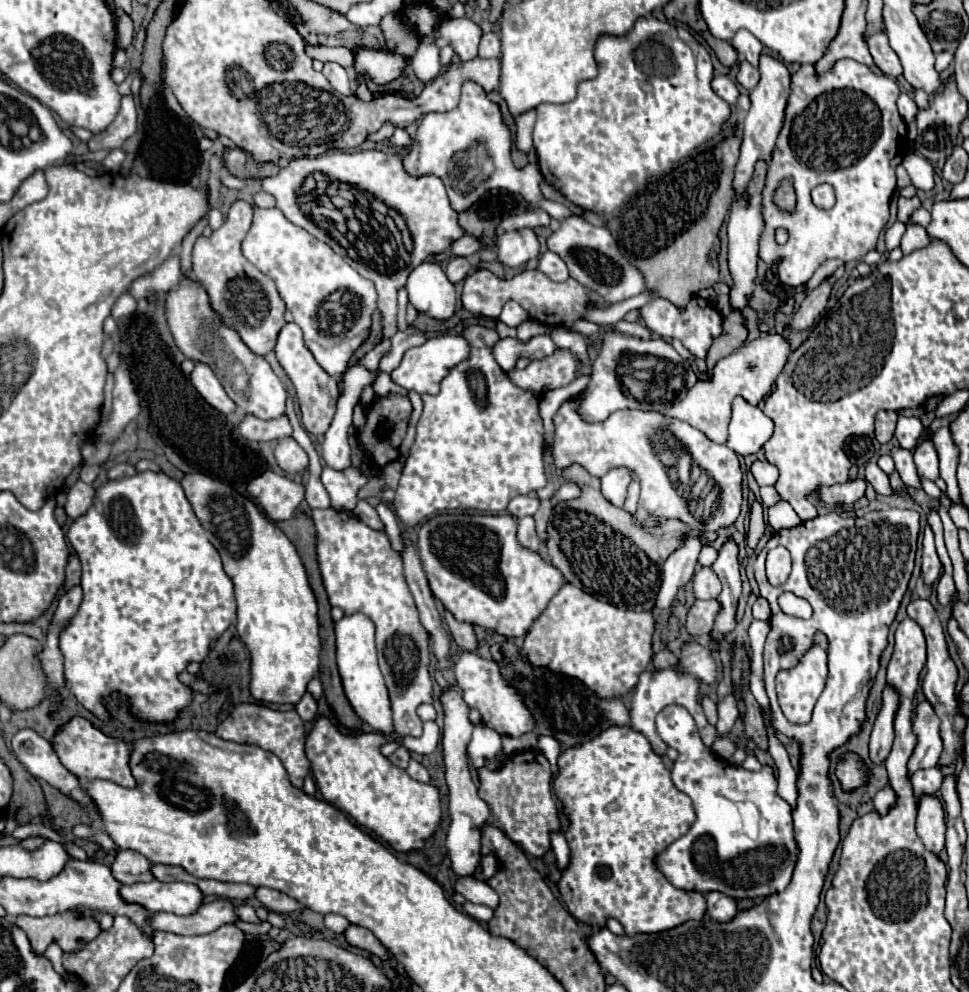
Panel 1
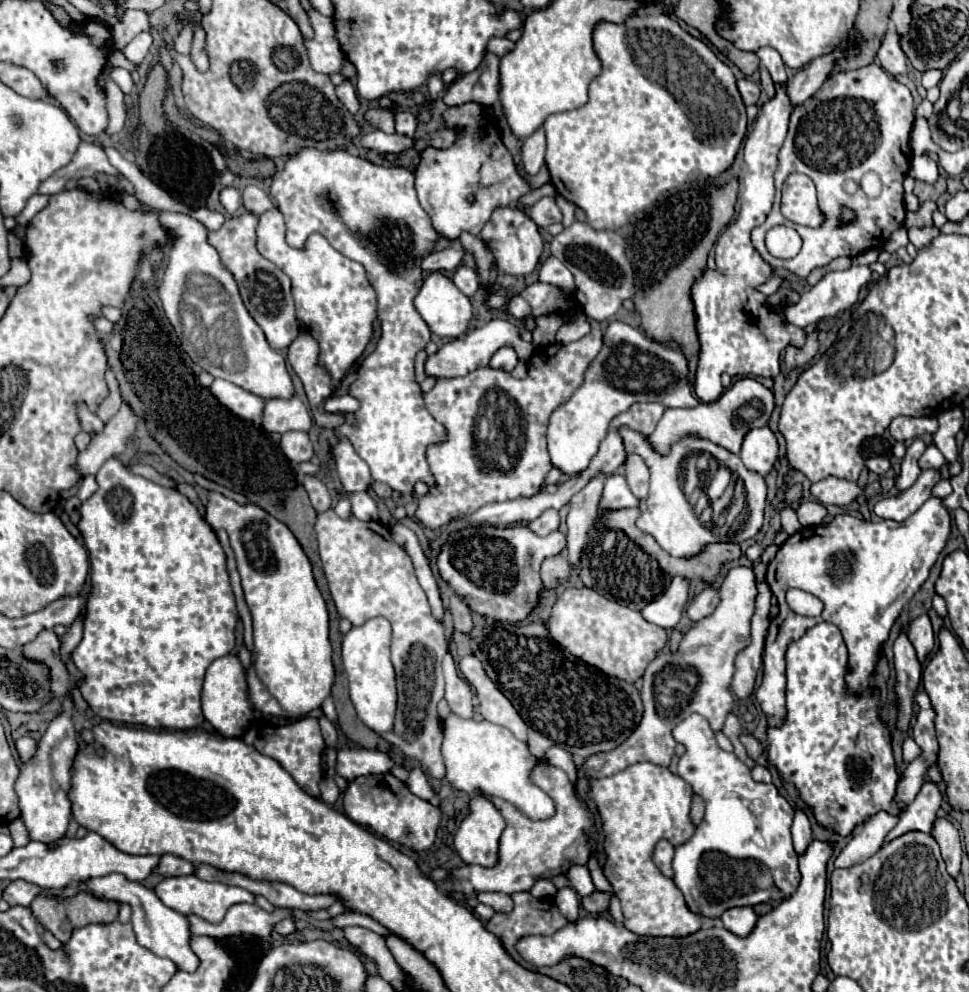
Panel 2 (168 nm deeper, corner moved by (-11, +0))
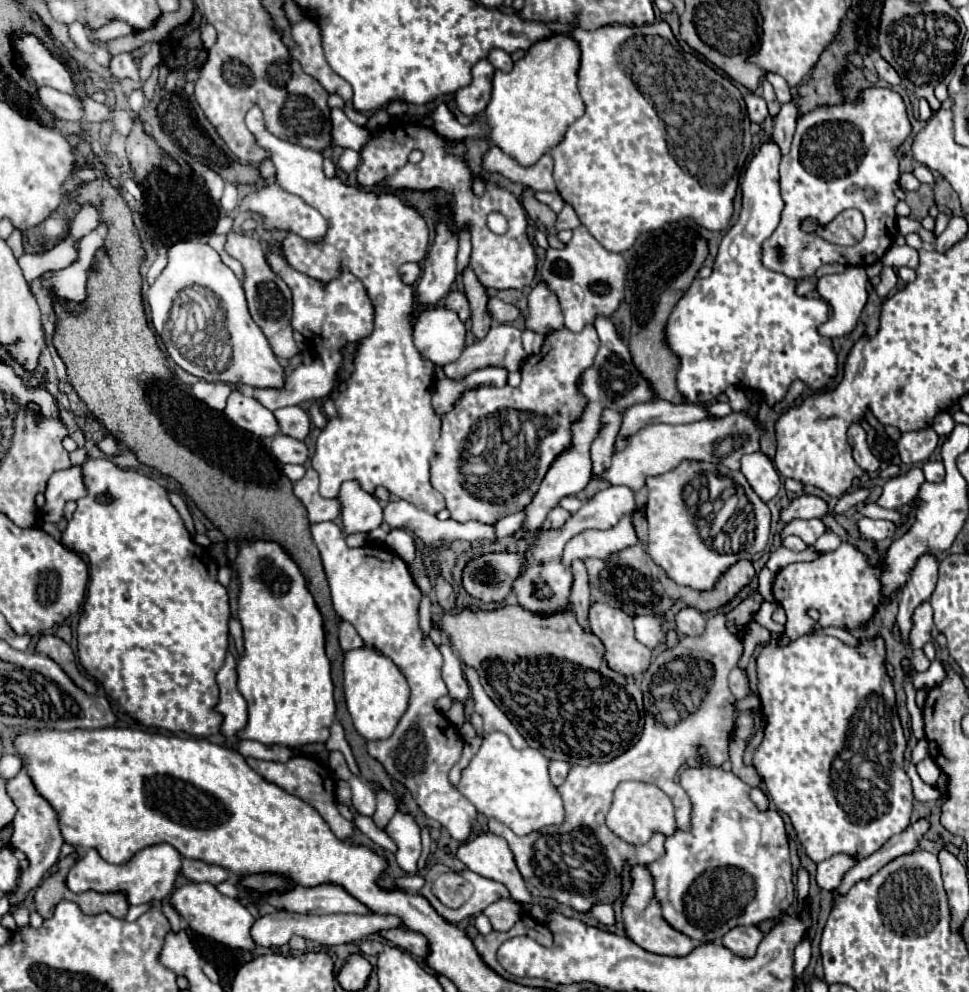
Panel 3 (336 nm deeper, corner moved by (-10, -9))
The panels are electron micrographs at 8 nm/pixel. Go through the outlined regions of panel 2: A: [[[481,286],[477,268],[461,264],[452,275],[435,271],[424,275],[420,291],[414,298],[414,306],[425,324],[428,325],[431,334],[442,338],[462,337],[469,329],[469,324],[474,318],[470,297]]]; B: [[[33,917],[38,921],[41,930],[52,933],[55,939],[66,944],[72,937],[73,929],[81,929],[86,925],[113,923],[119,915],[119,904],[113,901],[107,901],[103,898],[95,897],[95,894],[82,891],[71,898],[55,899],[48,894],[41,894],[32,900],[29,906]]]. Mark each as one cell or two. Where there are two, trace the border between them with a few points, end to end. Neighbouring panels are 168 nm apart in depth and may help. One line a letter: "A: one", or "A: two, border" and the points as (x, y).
A: two, border (451, 275), (451, 281), (469, 298)
B: one

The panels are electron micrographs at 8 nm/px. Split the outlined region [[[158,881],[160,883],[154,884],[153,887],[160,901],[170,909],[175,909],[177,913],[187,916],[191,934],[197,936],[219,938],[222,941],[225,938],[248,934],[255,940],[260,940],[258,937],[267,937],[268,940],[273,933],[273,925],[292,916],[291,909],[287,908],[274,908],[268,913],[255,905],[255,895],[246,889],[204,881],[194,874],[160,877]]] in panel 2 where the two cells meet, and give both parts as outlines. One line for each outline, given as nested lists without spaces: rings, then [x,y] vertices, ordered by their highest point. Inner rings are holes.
[[[194,874],[166,878],[160,877],[158,881],[160,883],[158,885],[154,884],[153,887],[156,895],[164,905],[170,907],[170,909],[175,909],[177,913],[182,913],[185,916],[197,915],[197,917],[204,919],[204,921],[209,921],[209,923],[221,923],[228,908],[231,908],[232,905],[256,903],[255,895],[246,891],[246,889],[226,885],[225,883],[204,881],[199,877],[195,877]]]
[[[243,903],[228,908],[221,923],[209,923],[192,914],[187,915],[187,921],[191,934],[197,936],[219,938],[222,941],[248,934],[255,940],[260,940],[258,937],[267,937],[268,940],[273,933],[273,925],[286,917],[291,918],[291,913],[291,909],[287,908],[274,908],[268,913],[258,905]]]

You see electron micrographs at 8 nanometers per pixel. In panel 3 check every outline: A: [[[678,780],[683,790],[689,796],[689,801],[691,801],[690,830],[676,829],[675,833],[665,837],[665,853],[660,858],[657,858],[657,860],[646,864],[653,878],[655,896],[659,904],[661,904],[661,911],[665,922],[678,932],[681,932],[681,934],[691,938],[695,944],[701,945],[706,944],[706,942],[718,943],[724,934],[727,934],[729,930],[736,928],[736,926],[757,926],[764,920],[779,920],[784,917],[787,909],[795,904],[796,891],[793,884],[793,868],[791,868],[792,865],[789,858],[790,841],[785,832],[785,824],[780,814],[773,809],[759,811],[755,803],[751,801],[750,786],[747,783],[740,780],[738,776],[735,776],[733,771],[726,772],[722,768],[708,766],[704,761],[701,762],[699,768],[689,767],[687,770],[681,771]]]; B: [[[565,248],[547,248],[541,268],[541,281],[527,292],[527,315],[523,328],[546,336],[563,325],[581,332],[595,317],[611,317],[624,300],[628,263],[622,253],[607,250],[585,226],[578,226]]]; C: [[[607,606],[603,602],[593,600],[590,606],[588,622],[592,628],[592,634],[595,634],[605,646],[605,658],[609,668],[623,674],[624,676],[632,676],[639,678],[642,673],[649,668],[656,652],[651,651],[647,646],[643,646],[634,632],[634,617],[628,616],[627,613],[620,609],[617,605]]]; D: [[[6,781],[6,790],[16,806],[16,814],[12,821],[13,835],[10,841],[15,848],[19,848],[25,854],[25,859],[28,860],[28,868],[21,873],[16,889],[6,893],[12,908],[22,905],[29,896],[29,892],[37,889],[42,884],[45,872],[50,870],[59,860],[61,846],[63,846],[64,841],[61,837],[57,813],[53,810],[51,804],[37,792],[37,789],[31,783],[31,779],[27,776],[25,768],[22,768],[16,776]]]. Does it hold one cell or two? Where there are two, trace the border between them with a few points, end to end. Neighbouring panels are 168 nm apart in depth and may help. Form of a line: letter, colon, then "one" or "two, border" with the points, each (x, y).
A: one
B: two, border (540, 282), (556, 296), (562, 311), (564, 324)
C: one
D: one

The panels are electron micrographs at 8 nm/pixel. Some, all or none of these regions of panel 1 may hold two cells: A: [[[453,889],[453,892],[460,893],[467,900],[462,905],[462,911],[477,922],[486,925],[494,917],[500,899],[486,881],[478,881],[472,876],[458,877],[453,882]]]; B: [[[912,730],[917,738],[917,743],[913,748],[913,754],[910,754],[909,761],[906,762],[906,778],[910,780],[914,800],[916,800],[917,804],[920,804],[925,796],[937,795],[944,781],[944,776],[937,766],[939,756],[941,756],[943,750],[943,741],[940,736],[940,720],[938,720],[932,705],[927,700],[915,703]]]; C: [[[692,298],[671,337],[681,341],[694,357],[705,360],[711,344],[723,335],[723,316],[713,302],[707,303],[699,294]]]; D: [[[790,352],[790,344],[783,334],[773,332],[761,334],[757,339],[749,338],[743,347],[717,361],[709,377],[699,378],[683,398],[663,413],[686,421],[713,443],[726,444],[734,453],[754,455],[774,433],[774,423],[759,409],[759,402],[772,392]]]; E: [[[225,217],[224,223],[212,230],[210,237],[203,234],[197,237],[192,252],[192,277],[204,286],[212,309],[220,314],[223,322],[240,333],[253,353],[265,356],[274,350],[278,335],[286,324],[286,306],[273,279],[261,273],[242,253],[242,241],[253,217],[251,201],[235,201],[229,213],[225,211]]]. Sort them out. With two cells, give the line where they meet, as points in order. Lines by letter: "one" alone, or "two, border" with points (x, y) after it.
A: two, border (467, 901), (486, 904), (493, 910)
B: two, border (937, 766), (920, 768), (908, 778)
C: one
D: two, border (757, 406), (750, 404), (740, 396), (731, 403), (726, 443)
E: one

